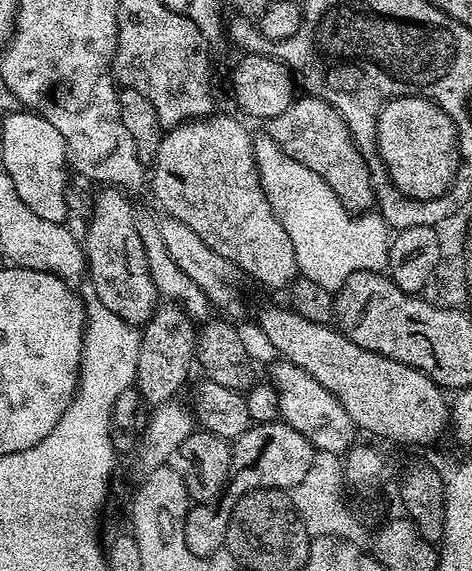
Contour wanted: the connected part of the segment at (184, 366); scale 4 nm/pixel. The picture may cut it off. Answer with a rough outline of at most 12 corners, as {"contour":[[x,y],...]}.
{"contour":[[160,303],[140,329],[135,388],[145,406],[177,396],[197,322]]}

